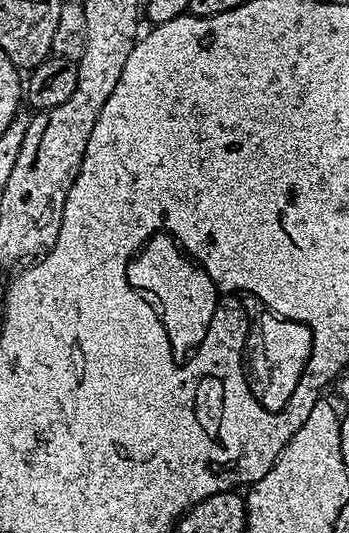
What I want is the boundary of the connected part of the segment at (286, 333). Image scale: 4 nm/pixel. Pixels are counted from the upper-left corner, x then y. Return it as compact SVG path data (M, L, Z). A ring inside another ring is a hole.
M268 305L254 308L248 308L245 315L246 352L250 354L245 365L247 384L257 391L265 411L279 413L283 410L287 394L297 388L297 379L301 379L305 371L307 356L313 351L313 331L310 330L308 322L277 314ZM263 337L271 338L263 341ZM251 353L255 354L251 357Z

